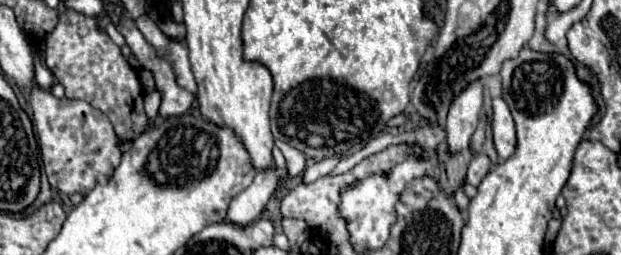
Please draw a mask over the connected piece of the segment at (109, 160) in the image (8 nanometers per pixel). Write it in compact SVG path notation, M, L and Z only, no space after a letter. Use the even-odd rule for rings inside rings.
M34 86L28 102L34 112L34 122L38 130L38 142L42 152L42 164L52 188L64 194L88 194L96 184L106 182L112 170L120 164L122 152L118 148L118 136L110 120L84 100L56 98L48 90Z

